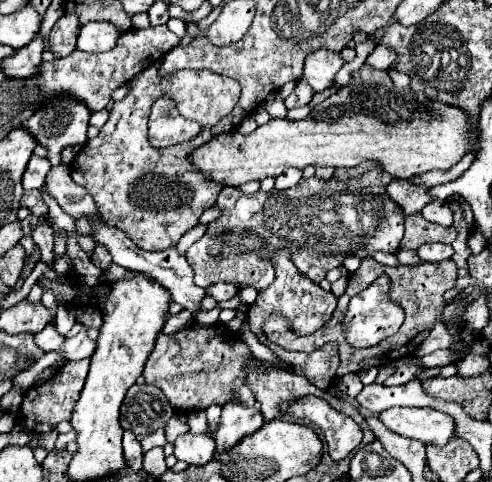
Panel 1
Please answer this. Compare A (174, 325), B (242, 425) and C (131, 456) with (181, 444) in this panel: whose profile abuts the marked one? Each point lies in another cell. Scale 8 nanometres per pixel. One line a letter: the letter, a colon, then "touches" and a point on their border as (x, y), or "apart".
A: apart
B: touches (215, 443)
C: apart

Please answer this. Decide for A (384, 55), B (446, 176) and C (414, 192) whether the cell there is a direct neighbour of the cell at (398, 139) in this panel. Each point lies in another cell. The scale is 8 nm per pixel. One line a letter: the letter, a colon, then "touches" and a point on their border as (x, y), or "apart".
A: touches (375, 67)
B: touches (443, 169)
C: touches (401, 178)

